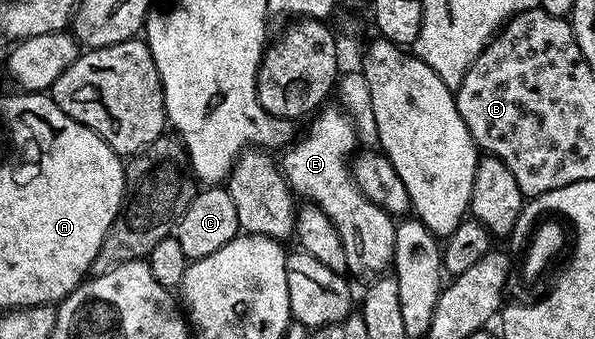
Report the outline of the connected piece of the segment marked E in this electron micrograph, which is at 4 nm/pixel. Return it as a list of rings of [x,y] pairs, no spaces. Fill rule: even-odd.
[[[322,107],[308,121],[309,129],[302,140],[300,137],[280,153],[279,167],[294,193],[318,204],[337,227],[343,250],[347,250],[349,272],[373,278],[393,263],[397,224],[392,215],[369,200],[357,185],[350,164],[359,148],[357,128],[344,108],[329,107]]]

